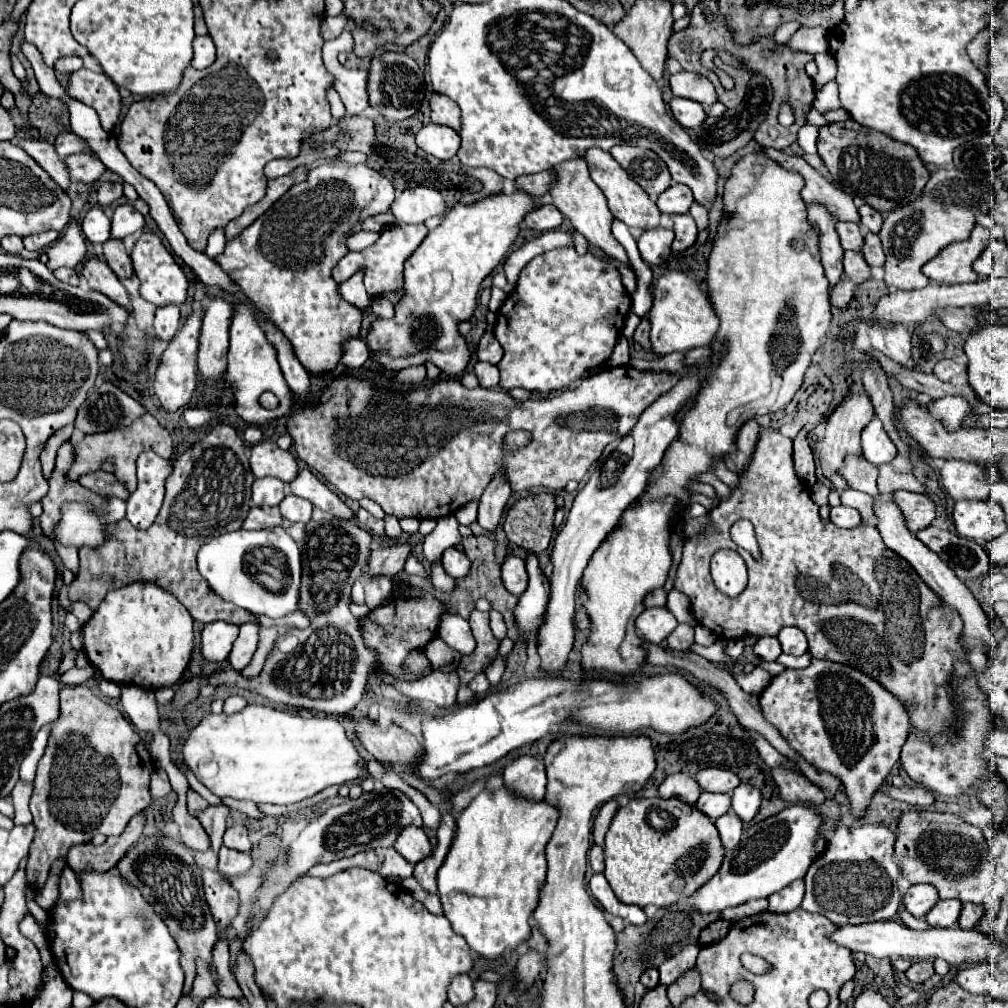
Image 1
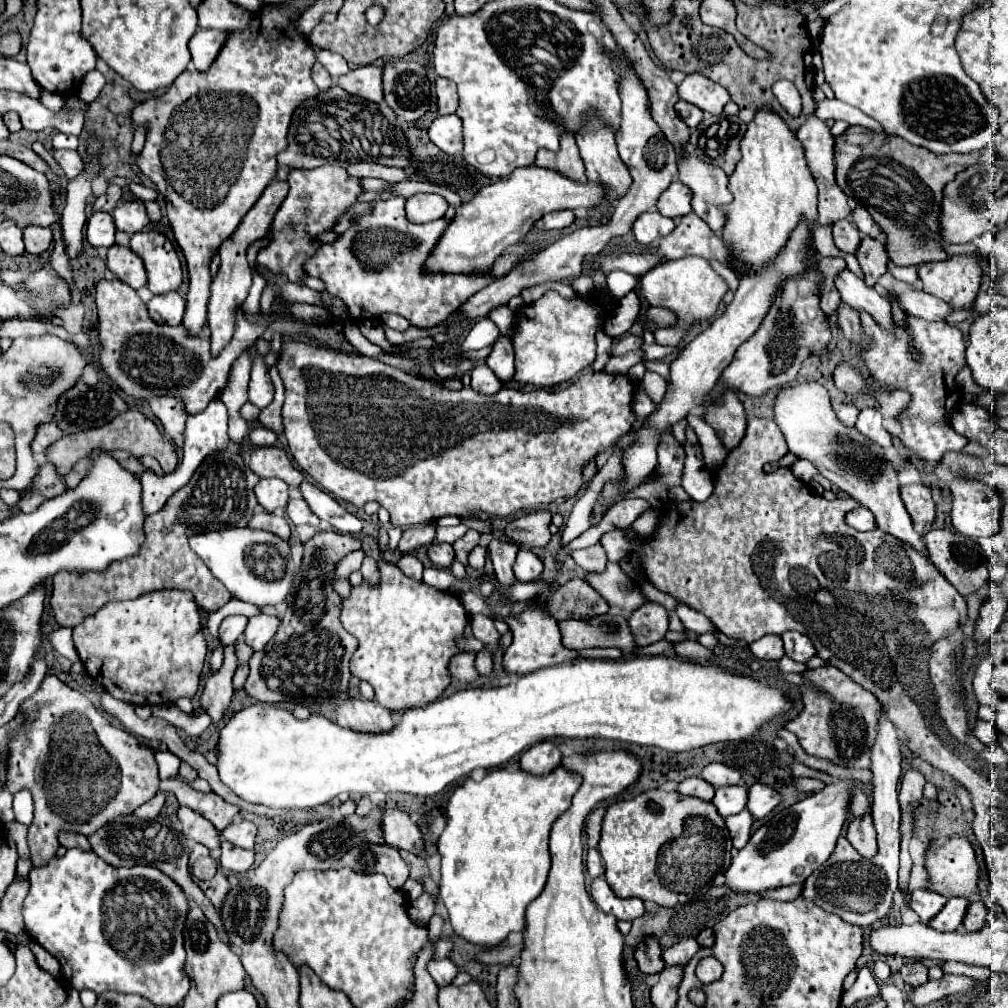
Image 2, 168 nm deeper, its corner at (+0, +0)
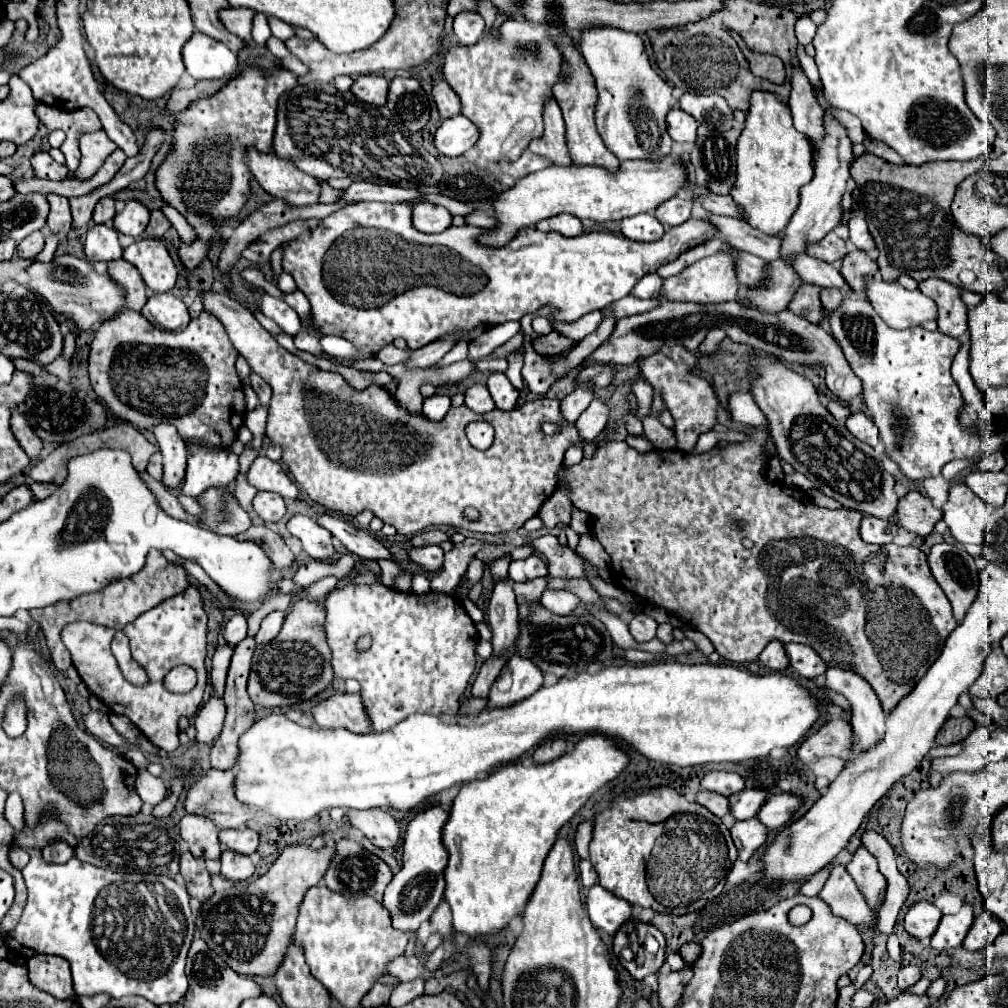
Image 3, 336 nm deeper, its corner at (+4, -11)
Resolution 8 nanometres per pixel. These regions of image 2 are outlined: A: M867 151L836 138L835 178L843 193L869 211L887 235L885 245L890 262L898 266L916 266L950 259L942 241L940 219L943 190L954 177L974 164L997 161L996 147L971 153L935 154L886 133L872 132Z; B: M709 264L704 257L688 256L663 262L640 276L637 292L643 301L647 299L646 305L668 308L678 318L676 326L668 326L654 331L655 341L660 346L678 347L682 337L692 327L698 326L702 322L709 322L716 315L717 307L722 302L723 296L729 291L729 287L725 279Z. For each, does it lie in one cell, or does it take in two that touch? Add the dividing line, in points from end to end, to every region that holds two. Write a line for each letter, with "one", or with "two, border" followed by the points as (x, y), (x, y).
A: one
B: one

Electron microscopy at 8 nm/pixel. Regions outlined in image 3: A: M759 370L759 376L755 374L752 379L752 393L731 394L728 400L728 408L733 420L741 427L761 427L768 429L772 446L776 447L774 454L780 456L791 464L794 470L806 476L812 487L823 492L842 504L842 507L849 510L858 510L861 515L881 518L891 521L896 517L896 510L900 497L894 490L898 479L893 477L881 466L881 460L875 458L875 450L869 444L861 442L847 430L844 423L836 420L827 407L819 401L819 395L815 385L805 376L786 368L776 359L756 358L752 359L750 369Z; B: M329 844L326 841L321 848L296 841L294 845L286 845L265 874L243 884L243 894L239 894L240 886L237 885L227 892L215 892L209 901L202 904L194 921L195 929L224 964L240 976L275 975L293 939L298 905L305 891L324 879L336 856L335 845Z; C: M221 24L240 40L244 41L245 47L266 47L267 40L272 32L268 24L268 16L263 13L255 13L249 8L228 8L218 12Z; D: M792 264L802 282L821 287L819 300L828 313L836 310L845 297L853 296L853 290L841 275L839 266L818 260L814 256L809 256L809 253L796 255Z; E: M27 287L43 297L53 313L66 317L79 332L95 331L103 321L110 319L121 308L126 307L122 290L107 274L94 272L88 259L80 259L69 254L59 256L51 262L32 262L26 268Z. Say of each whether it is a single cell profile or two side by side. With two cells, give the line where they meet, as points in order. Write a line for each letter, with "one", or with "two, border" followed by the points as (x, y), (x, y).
A: two, border (752, 393), (755, 405), (763, 414), (768, 428)
B: one
C: two, border (255, 13), (251, 20), (251, 36), (254, 45)
D: two, border (821, 288), (836, 287), (845, 296)
E: one

